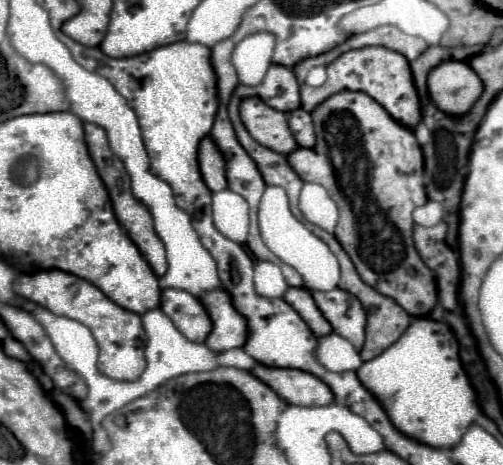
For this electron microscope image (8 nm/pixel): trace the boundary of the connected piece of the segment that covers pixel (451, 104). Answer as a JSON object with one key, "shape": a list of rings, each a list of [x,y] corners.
{"shape":[[[444,60],[428,74],[432,102],[450,116],[464,116],[482,96],[482,80],[468,62]]]}

